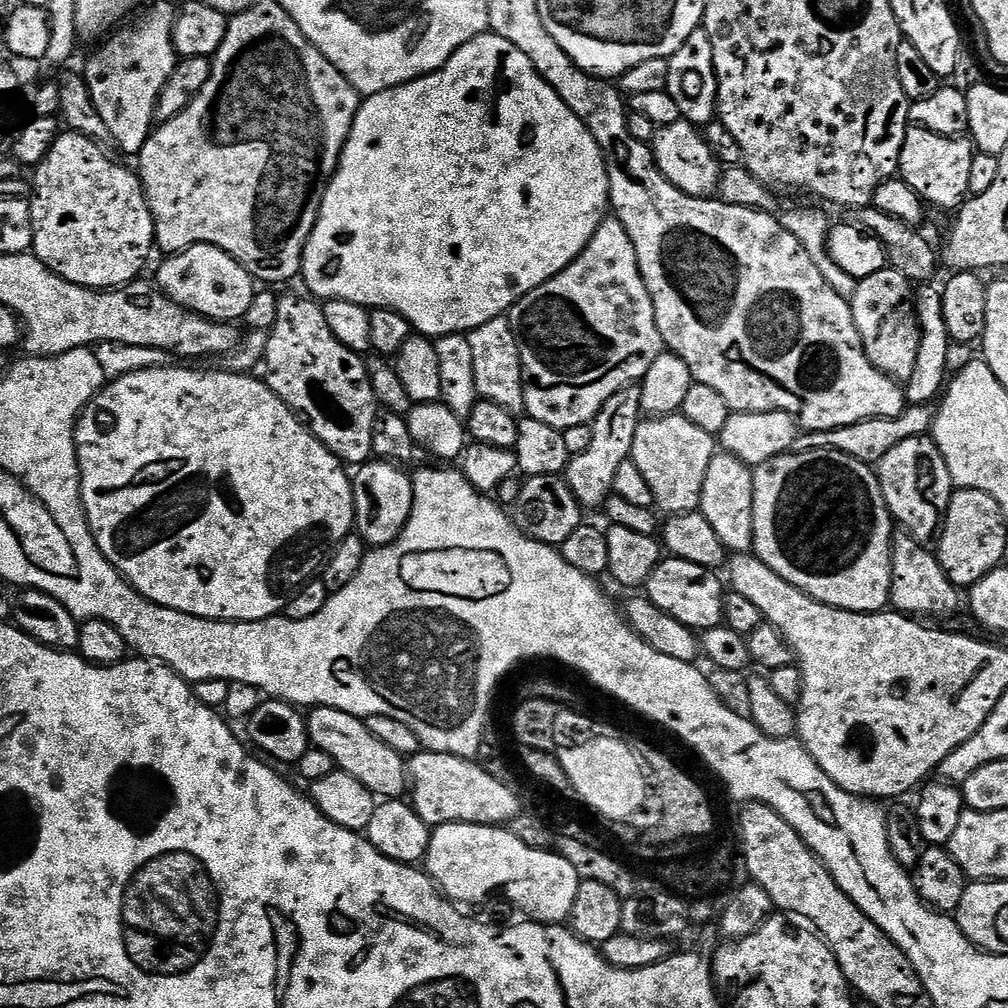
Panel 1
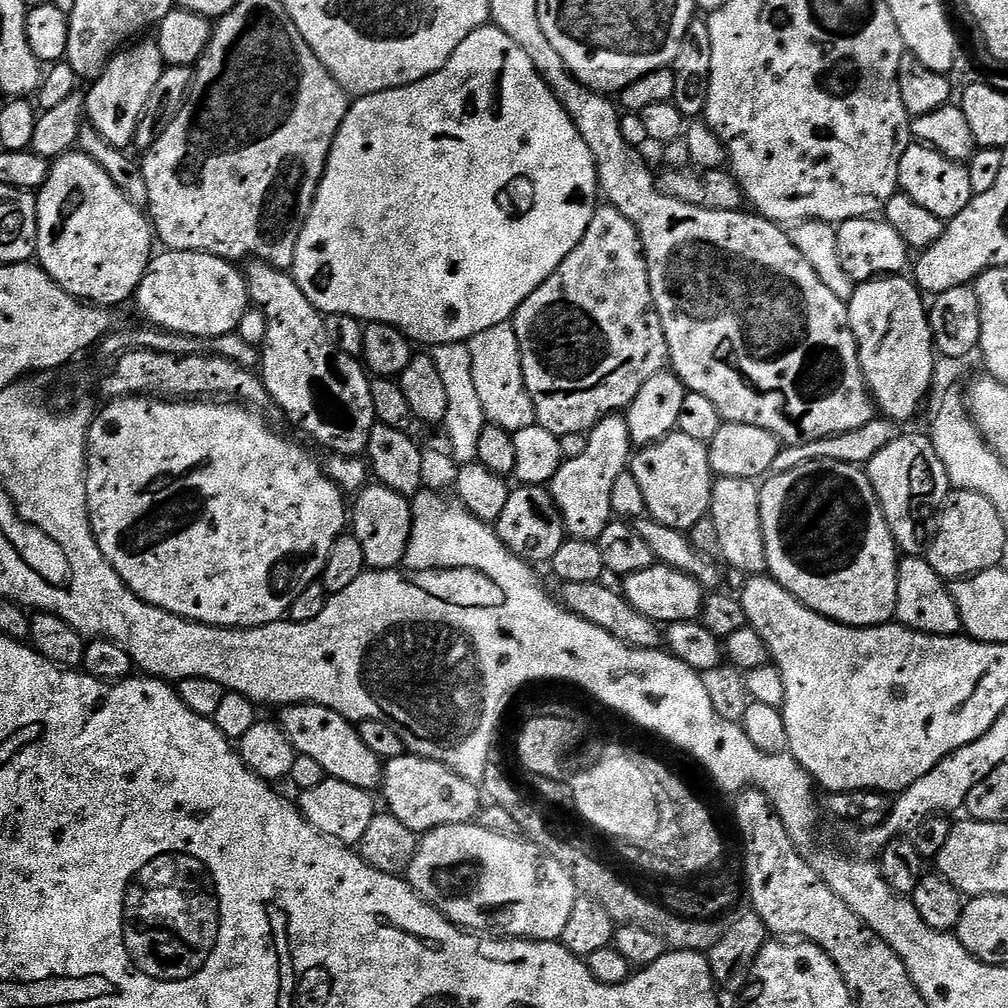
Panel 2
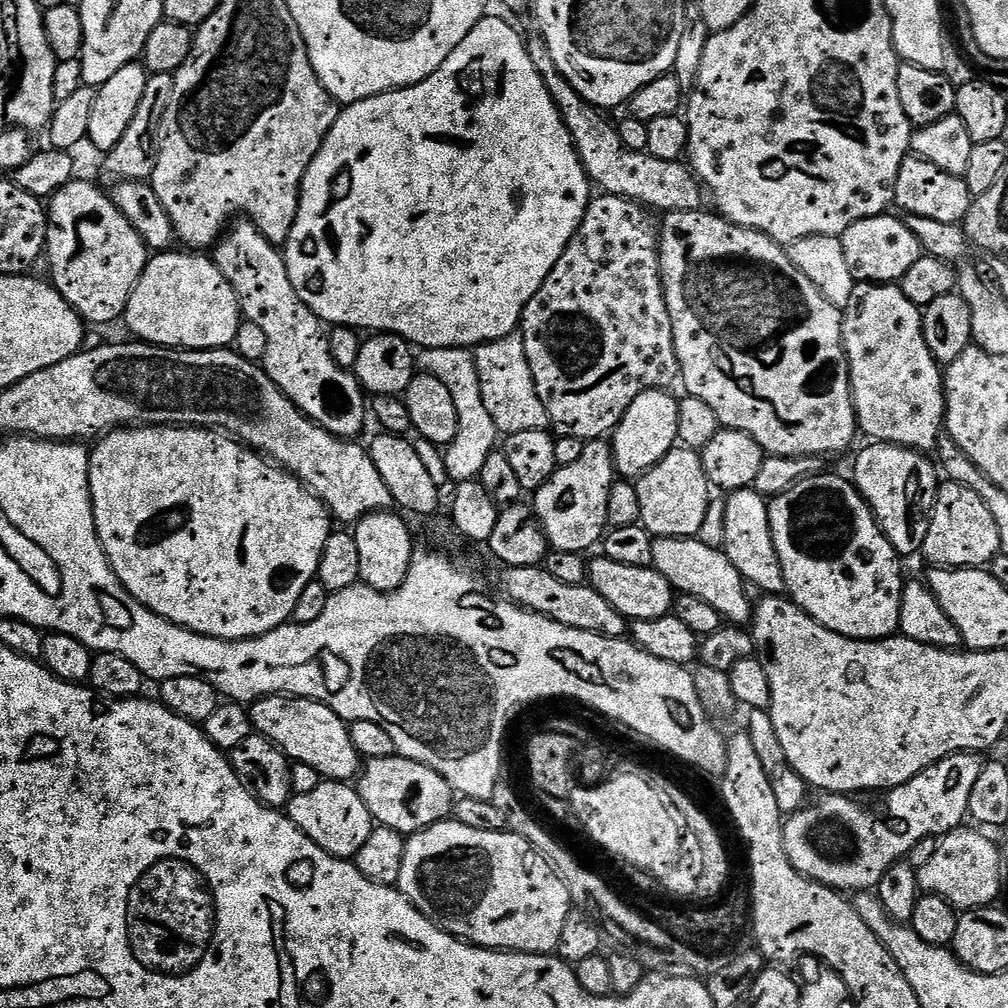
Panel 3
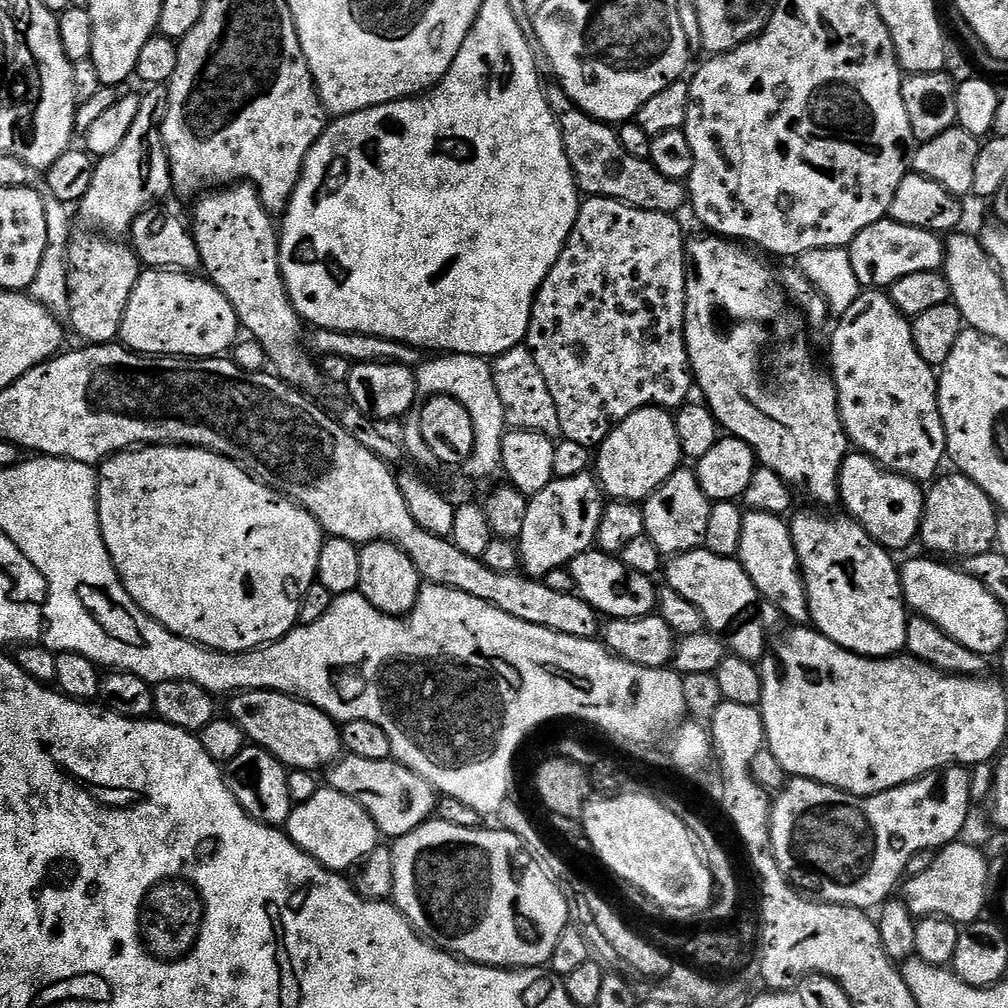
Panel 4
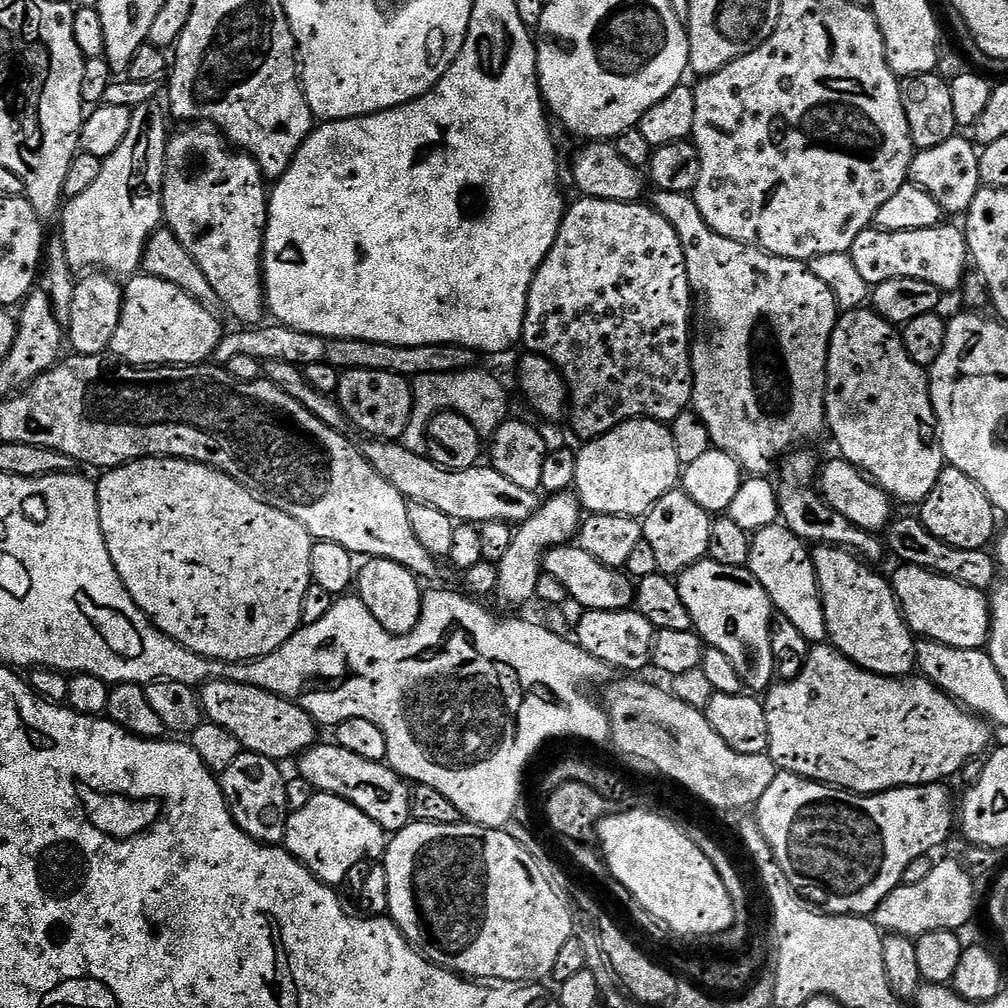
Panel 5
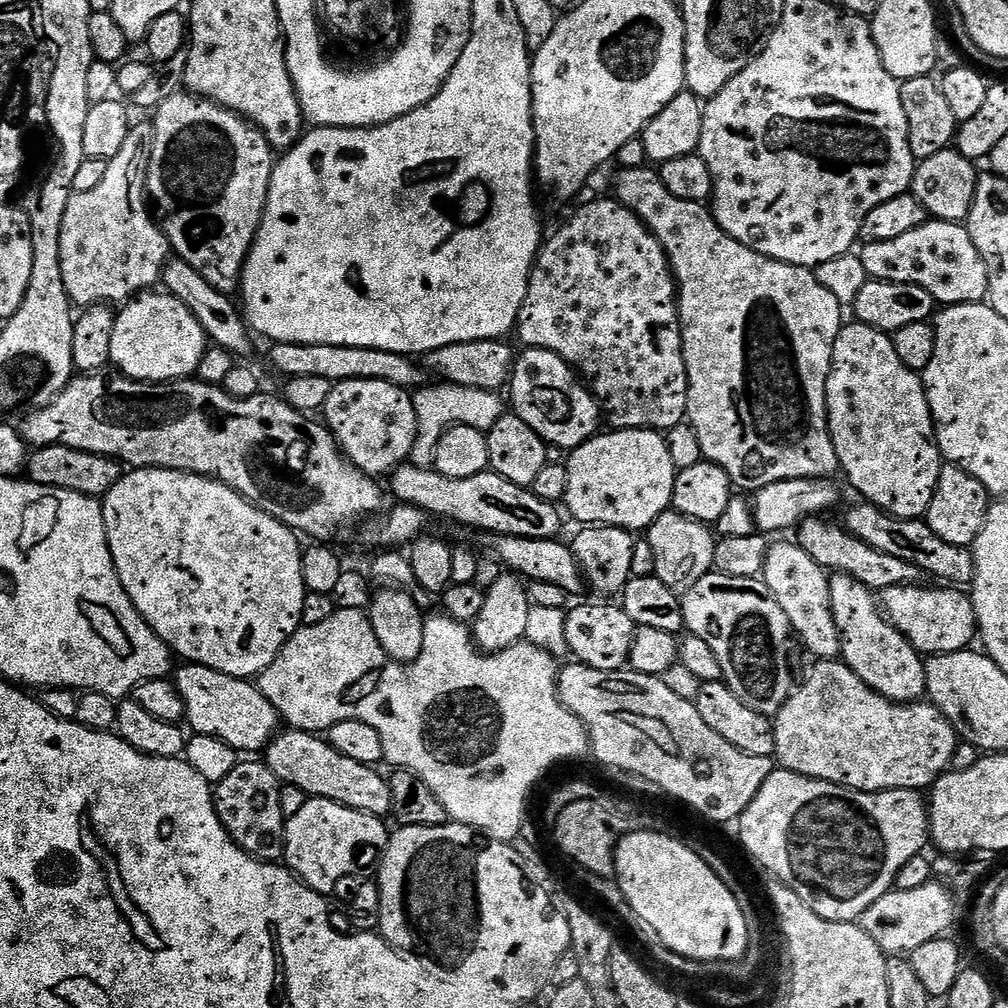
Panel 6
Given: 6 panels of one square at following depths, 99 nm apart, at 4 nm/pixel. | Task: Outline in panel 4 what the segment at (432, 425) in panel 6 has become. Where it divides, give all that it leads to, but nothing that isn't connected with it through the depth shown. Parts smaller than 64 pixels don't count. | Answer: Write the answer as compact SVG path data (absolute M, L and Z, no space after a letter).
M436 354L433 360L425 359L415 365L416 387L421 397L449 396L462 406L466 406L466 414L470 414L470 422L474 422L474 444L468 460L464 461L462 471L472 480L484 480L495 472L501 471L502 438L508 428L505 408L494 384L492 364L482 356L466 354Z

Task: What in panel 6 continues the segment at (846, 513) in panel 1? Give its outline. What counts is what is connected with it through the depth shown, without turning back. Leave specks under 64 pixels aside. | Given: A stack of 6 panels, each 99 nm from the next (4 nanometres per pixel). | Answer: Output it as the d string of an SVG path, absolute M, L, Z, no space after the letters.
M833 575L830 579L830 598L834 622L840 635L840 656L866 686L896 704L919 701L928 691L924 660L905 636L884 615L873 589L862 586L853 576Z

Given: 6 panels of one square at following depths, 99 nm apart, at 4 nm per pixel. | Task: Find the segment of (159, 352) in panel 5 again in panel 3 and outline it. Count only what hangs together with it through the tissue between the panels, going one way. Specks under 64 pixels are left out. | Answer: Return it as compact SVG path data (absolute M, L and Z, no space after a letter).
M175 250L161 251L159 254L153 255L149 259L148 265L145 266L143 274L138 278L138 282L134 286L134 290L130 294L130 302L126 306L122 317L123 323L128 323L128 328L133 332L137 341L146 344L155 344L157 348L178 348L181 350L207 350L209 348L227 348L235 345L236 335L238 334L238 326L242 322L240 315L240 300L234 294L234 286L230 286L230 282L226 282L226 274L222 274L222 270L218 270L215 259L206 257L204 254L197 254L192 250L180 250L184 252L174 252Z

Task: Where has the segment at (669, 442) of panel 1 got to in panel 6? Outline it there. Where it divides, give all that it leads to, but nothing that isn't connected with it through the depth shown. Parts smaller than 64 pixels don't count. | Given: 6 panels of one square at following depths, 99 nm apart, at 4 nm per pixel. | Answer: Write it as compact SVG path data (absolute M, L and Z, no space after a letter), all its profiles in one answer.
M669 510L646 529L646 539L650 542L650 550L654 550L655 576L678 594L688 592L690 586L698 582L698 578L713 571L717 537L709 525L702 524L699 520Z

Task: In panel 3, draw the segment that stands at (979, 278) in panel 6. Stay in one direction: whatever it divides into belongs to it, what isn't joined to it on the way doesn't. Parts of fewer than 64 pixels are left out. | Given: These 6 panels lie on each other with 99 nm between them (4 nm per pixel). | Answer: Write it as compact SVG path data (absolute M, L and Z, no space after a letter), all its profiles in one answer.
M885 214L866 218L862 222L854 222L850 230L840 237L842 251L846 254L846 262L850 266L850 274L854 274L857 282L865 284L890 284L904 279L906 270L918 262L922 249L918 238L910 234L907 223L899 215Z

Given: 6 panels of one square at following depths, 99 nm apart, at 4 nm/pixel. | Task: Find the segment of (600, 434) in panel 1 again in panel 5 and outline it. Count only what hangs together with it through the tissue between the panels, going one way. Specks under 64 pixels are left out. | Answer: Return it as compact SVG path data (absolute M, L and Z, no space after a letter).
M575 491L554 492L547 497L548 501L541 503L536 509L536 513L531 516L526 523L519 525L513 531L512 541L506 549L506 554L502 557L502 562L496 565L498 570L498 586L494 593L495 599L500 599L508 608L516 608L519 604L524 604L527 600L530 602L536 600L536 587L538 586L538 578L542 574L542 565L544 555L551 550L563 544L575 541L580 531L580 522L582 519L582 509L580 507L580 498Z

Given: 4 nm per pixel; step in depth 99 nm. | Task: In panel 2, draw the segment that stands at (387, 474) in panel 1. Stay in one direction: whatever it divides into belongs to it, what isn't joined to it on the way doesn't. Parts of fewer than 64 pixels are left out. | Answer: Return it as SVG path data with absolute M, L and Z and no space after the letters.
M379 482L369 483L355 493L350 504L350 532L362 546L365 565L381 572L396 568L408 549L412 537L412 506L409 497L398 494Z

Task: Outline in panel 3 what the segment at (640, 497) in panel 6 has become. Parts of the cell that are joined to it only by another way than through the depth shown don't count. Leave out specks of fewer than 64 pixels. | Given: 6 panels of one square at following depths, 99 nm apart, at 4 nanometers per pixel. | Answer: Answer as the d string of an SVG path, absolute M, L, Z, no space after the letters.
M655 388L649 392L638 394L634 402L620 419L616 431L611 433L612 462L617 473L624 478L639 478L646 470L653 468L670 449L678 444L678 406L679 399L668 390Z

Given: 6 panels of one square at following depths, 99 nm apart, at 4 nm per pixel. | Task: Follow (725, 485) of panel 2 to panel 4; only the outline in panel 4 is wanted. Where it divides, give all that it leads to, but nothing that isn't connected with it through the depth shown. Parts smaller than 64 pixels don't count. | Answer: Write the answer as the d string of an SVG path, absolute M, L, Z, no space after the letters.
M745 511L742 518L742 536L738 542L736 556L741 566L750 574L756 591L765 601L769 600L793 625L804 626L809 623L808 595L804 576L800 573L798 554L794 550L792 530L789 521L775 512Z

